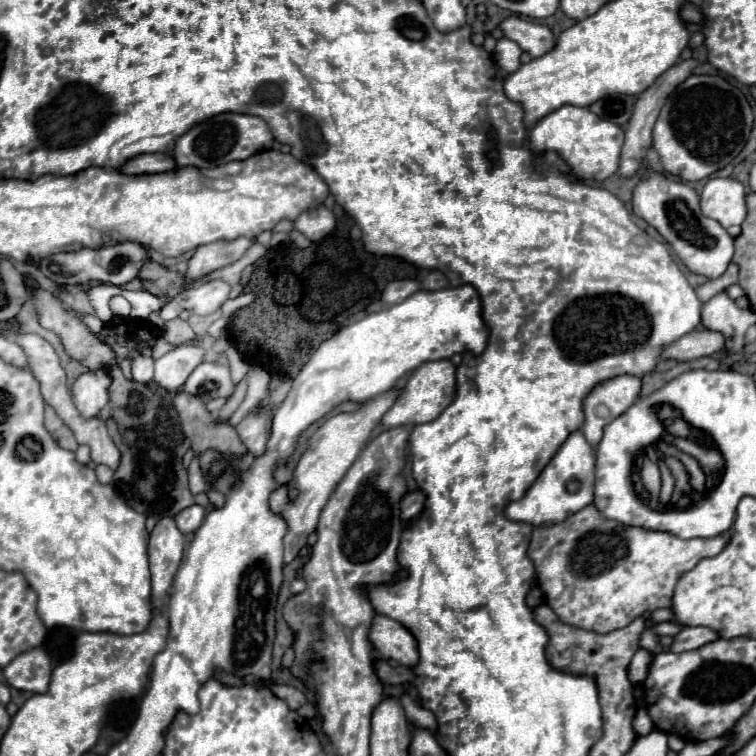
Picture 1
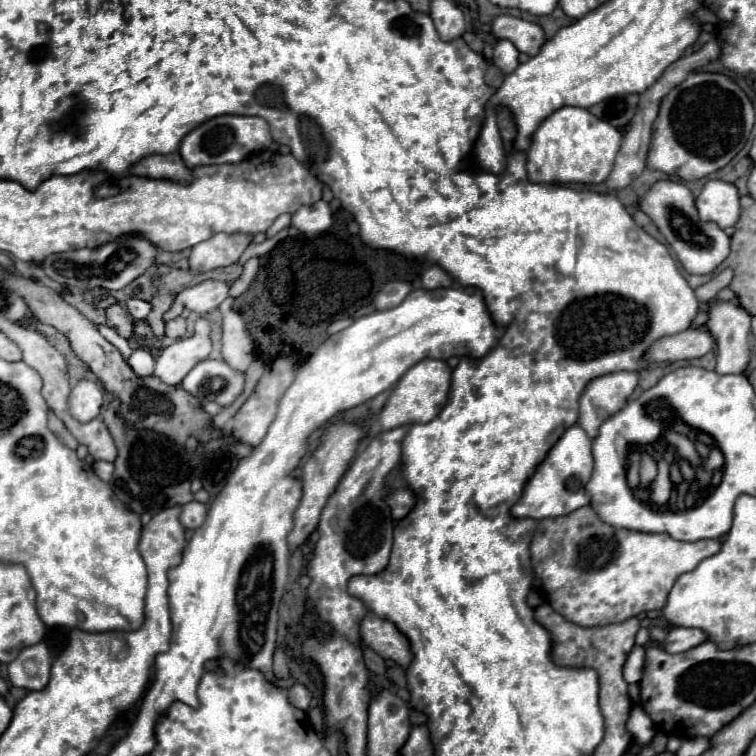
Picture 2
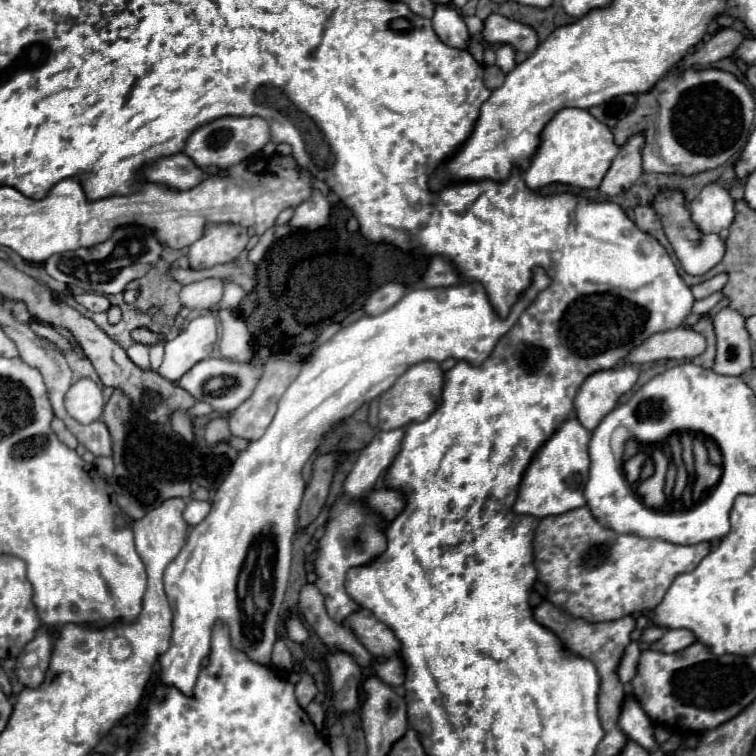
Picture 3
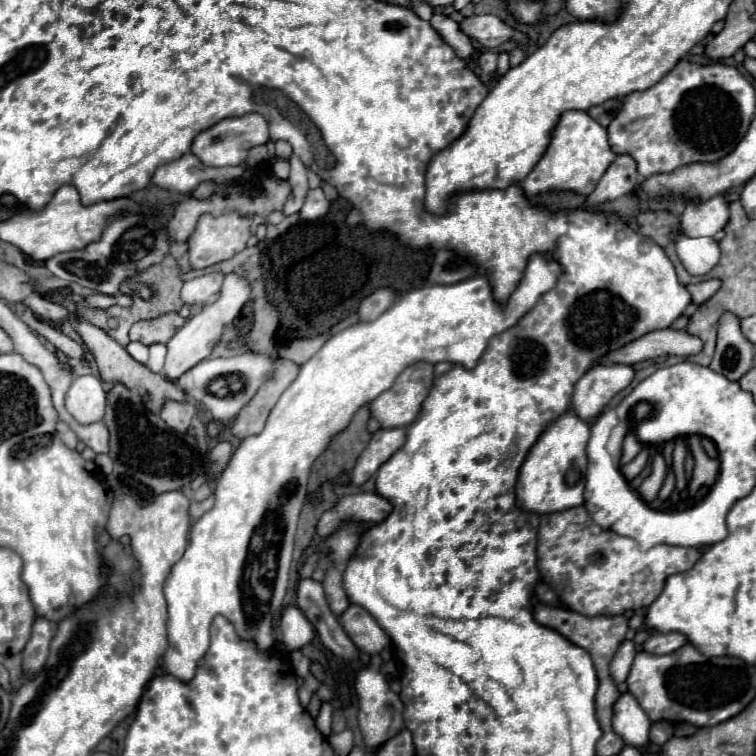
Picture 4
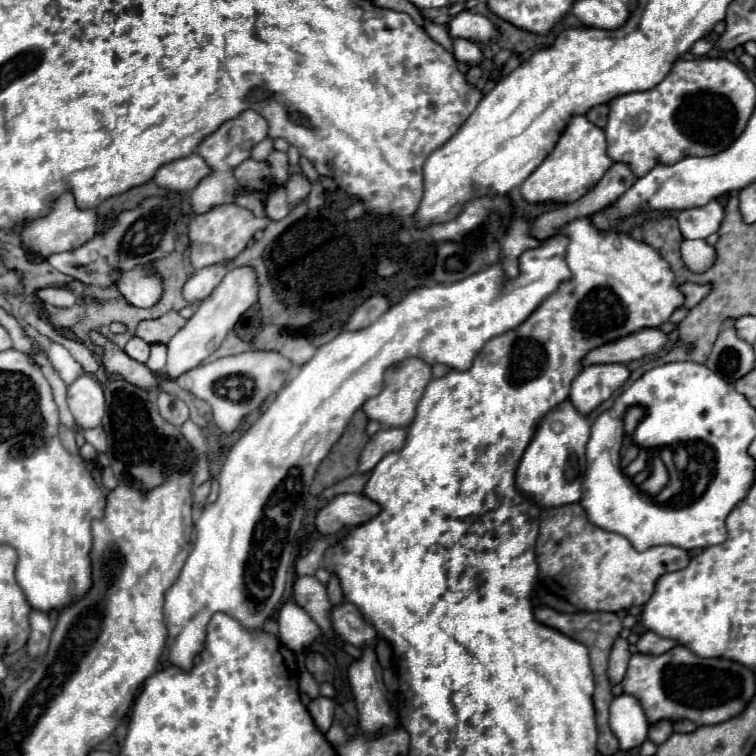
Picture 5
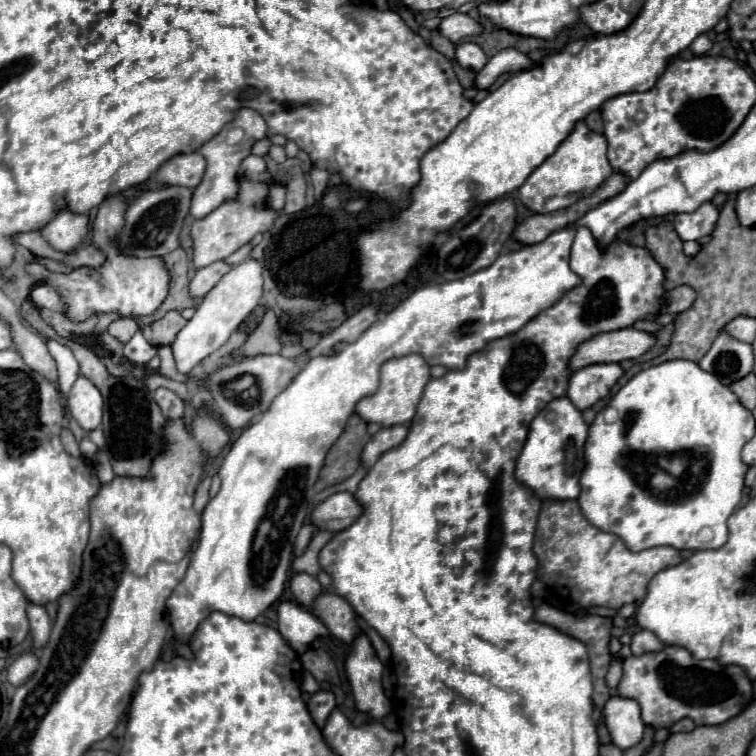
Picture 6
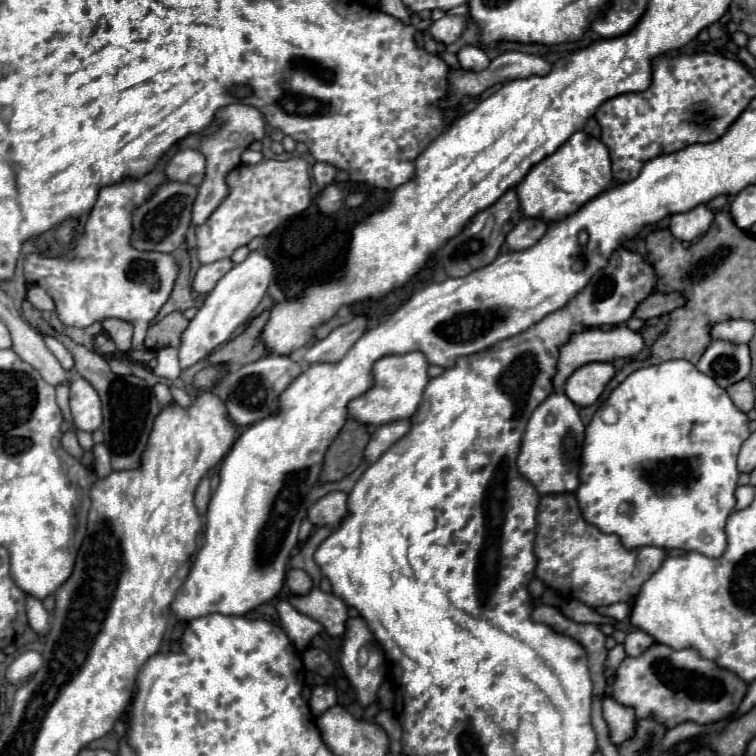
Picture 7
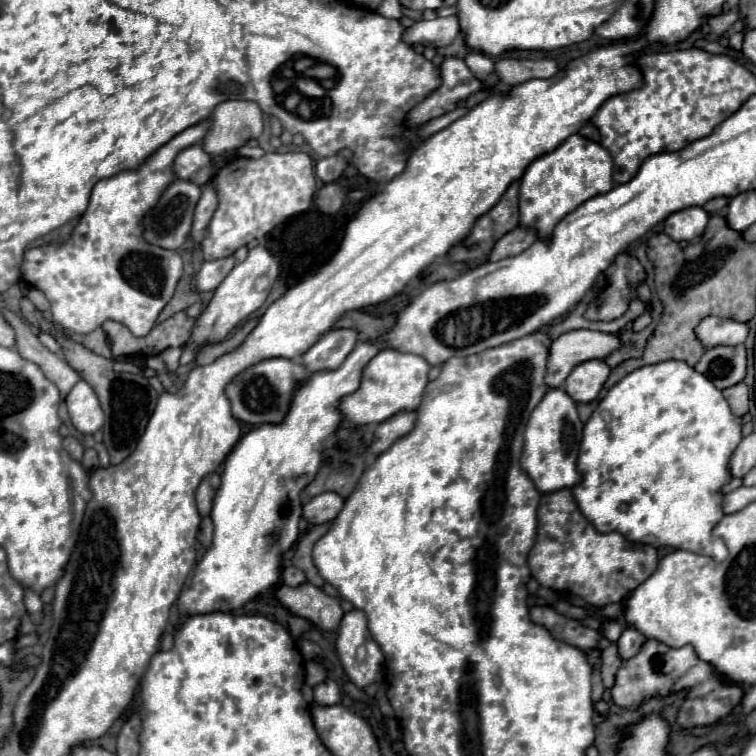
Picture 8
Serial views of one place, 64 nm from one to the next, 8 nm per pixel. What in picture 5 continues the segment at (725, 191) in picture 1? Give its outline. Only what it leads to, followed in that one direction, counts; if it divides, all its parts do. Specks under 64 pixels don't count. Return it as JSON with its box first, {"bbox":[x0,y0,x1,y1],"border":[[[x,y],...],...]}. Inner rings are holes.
{"bbox":[678,200,724,240],"border":[[[712,200],[706,206],[682,210],[678,214],[678,226],[684,238],[696,240],[696,238],[706,238],[710,234],[716,234],[722,218],[724,218],[724,208],[716,200]]]}

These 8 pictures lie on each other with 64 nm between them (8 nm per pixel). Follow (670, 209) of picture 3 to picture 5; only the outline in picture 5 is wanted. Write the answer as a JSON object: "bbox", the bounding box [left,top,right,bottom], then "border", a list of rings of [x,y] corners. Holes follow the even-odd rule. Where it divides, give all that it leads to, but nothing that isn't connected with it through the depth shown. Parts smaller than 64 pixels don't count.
{"bbox":[682,240,716,272],"border":[[[684,240],[682,242],[682,260],[694,272],[704,272],[714,264],[716,252],[708,246],[706,240]]]}

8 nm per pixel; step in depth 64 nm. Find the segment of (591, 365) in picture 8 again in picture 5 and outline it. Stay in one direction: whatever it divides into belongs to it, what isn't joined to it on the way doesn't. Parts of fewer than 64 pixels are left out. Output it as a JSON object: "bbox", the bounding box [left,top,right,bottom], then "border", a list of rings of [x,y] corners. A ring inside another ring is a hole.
{"bbox":[568,364,630,414],"border":[[[624,364],[586,366],[574,380],[568,400],[580,414],[592,412],[600,402],[608,400],[630,376]]]}

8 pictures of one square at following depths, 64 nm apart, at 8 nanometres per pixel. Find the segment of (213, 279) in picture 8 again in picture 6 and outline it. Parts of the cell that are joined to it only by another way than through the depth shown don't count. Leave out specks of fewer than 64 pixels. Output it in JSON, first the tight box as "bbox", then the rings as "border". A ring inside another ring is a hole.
{"bbox":[190,262,232,298],"border":[[[214,262],[214,264],[210,264],[210,266],[204,266],[204,268],[200,268],[198,272],[196,272],[196,276],[192,278],[192,282],[190,282],[190,296],[192,298],[202,298],[202,296],[206,296],[214,286],[216,286],[216,282],[230,270],[232,266],[230,264],[226,264],[226,262]]]}

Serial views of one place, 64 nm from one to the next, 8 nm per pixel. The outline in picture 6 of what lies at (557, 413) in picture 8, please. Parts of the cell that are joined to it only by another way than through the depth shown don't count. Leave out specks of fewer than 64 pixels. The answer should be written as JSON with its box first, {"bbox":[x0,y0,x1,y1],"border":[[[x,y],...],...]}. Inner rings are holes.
{"bbox":[516,396,588,500],"border":[[[566,396],[554,398],[530,422],[528,438],[516,460],[518,482],[532,488],[542,500],[544,498],[556,498],[556,500],[576,498],[580,492],[578,478],[584,468],[586,436],[588,436],[588,426],[584,424],[580,410]]]}

